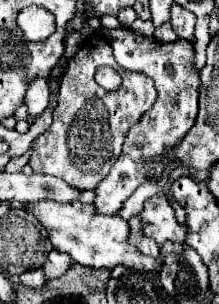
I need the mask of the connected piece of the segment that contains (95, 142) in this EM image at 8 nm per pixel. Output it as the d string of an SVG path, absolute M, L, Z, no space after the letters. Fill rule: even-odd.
M102 34L86 38L60 78L60 96L54 110L54 122L32 142L32 170L36 174L58 176L76 190L94 190L120 156L128 130L144 112L152 108L154 100L154 82L140 72L130 72L118 66L112 56L112 48ZM102 64L112 66L122 76L122 86L116 94L106 92L94 80L94 74Z

